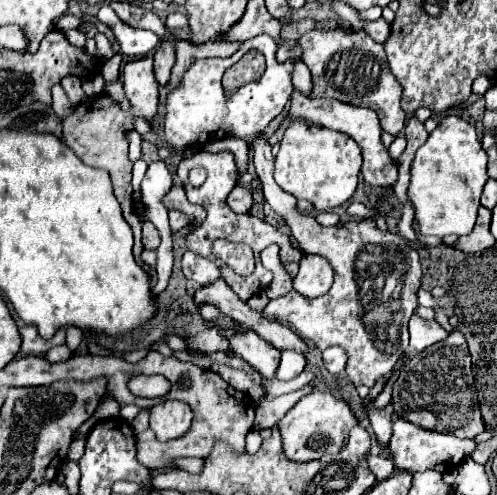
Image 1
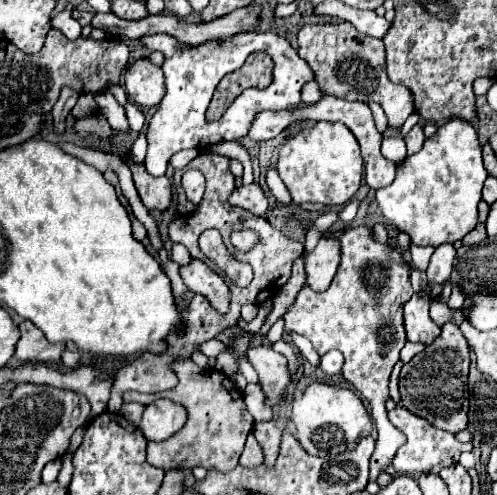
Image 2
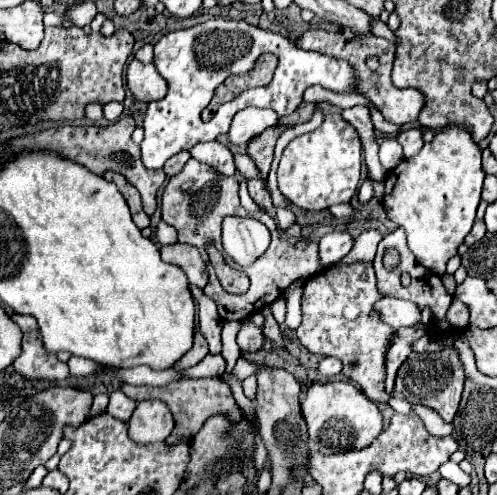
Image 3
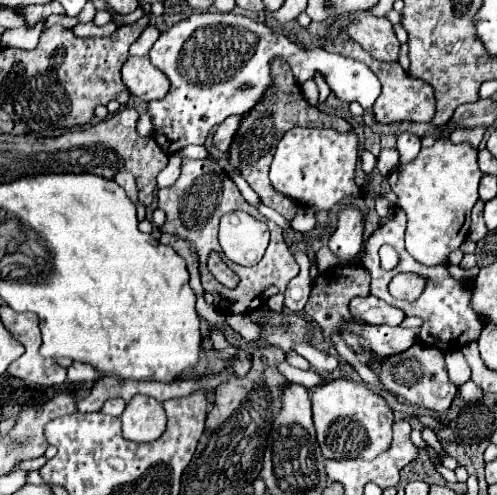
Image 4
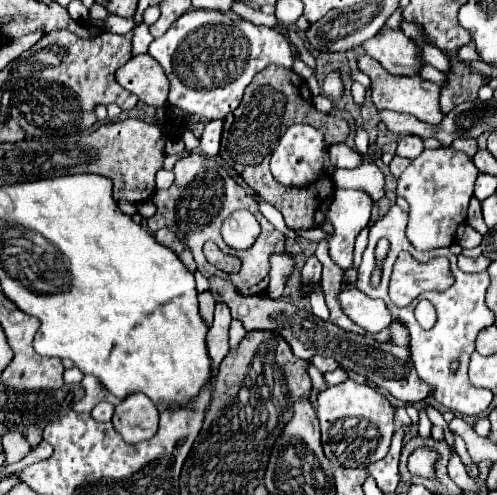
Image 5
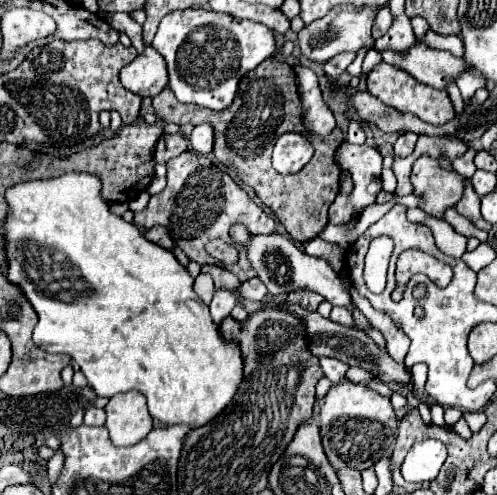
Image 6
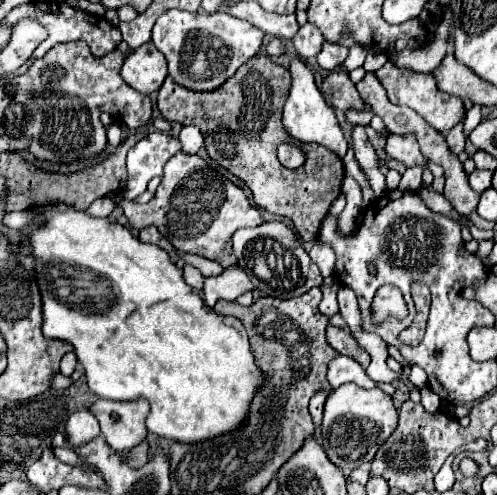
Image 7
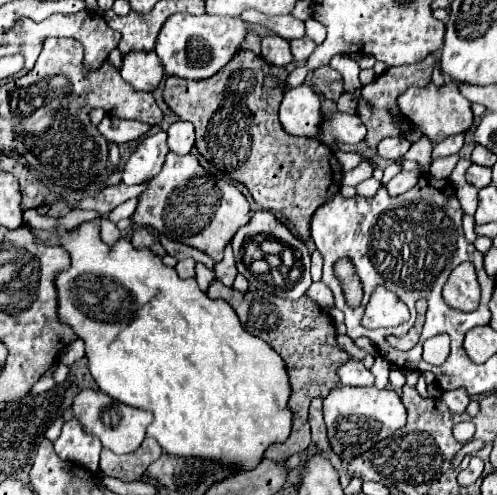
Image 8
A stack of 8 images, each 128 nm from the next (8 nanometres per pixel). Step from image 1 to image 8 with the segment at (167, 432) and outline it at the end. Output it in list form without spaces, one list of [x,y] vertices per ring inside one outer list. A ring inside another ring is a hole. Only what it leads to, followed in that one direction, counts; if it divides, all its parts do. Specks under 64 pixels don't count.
[[[92,388],[82,390],[74,398],[72,414],[80,422],[84,432],[88,432],[90,436],[96,436],[102,442],[102,446],[112,450],[114,454],[130,454],[130,452],[134,452],[142,444],[142,440],[146,436],[146,428],[152,422],[150,412],[126,406],[126,404],[114,400],[112,396],[106,396],[104,392],[92,390]]]

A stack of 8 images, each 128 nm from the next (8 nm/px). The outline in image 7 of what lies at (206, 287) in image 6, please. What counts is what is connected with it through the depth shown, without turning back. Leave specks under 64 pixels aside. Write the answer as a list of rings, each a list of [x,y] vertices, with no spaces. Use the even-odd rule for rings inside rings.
[[[186,264],[182,270],[184,270],[184,280],[186,280],[186,284],[190,284],[190,286],[196,288],[196,290],[200,290],[200,288],[202,288],[202,282],[204,282],[202,272],[196,270],[196,268],[190,266],[190,264]]]

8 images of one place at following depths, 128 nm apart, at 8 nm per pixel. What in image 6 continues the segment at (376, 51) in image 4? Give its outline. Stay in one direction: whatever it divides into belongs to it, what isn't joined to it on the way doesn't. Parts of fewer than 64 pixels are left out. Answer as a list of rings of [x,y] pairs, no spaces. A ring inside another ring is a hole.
[[[416,42],[414,48],[406,50],[404,56],[392,50],[384,50],[382,60],[406,70],[422,84],[438,90],[446,90],[448,84],[454,84],[460,74],[470,70],[470,66],[462,58],[456,58],[444,50],[428,48],[420,42]]]

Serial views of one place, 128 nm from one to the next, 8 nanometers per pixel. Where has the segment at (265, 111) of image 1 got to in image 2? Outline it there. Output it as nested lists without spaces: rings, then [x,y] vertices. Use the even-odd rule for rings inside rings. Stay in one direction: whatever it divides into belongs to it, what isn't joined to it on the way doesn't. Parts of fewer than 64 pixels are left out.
[[[238,32],[236,36],[230,36],[228,40],[208,40],[198,46],[188,46],[176,40],[168,34],[154,34],[142,38],[146,48],[156,50],[164,54],[162,66],[166,96],[158,104],[158,110],[148,122],[146,138],[148,138],[148,152],[144,158],[144,166],[152,176],[162,176],[166,172],[168,160],[172,154],[196,148],[204,150],[206,146],[224,142],[224,140],[240,140],[246,136],[248,124],[252,116],[260,110],[292,110],[300,106],[300,92],[304,84],[312,82],[316,74],[308,66],[304,58],[298,56],[298,52],[290,46],[290,42],[284,36],[272,34],[272,32]],[[256,50],[274,52],[274,82],[272,86],[264,88],[262,92],[242,92],[232,106],[222,114],[220,120],[214,124],[206,124],[206,108],[214,94],[216,84],[224,78],[226,72],[234,72],[242,66],[242,62]]]

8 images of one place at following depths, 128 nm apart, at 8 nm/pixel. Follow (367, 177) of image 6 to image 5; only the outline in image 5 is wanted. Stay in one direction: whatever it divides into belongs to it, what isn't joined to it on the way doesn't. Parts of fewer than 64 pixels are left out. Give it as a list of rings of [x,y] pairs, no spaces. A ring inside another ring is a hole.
[[[336,144],[328,150],[330,162],[334,168],[358,168],[364,164],[364,158],[360,152],[350,148],[348,144]],[[344,190],[336,192],[332,206],[328,210],[328,220],[334,226],[334,236],[330,238],[330,256],[342,268],[352,266],[352,250],[354,238],[368,224],[372,198],[360,190]]]

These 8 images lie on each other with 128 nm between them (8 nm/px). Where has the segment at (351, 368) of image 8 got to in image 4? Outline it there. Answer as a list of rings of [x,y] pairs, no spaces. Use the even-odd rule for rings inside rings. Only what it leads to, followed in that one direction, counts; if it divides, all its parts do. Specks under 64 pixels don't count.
[[[296,346],[294,348],[300,356],[304,356],[310,366],[318,372],[332,372],[338,368],[338,358],[334,354],[328,354],[328,352],[322,352],[318,348],[312,348],[312,346]]]

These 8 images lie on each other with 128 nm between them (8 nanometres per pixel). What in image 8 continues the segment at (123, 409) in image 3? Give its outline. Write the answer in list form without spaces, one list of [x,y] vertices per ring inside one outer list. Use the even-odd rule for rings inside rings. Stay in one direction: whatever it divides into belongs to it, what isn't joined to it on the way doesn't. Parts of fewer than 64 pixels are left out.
[[[74,418],[64,424],[60,438],[54,442],[54,450],[62,460],[80,464],[90,472],[98,472],[98,458],[102,446],[94,436],[88,436]]]

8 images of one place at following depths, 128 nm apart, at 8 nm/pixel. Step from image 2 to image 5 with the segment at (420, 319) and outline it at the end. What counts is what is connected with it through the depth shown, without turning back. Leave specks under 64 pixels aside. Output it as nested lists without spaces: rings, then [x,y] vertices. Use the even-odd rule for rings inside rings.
[[[354,288],[354,294],[340,292],[338,302],[340,302],[344,314],[350,320],[354,320],[360,328],[364,328],[368,334],[380,332],[392,322],[392,316],[390,316],[386,304],[382,300],[372,300],[372,298],[364,296],[362,292],[358,292],[358,288]]]

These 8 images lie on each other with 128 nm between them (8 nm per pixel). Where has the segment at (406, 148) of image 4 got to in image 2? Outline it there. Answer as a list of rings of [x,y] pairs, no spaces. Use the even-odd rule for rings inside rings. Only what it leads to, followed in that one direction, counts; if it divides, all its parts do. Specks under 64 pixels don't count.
[[[416,124],[410,132],[408,132],[408,136],[404,138],[406,140],[406,146],[408,146],[408,156],[410,154],[416,154],[420,148],[422,148],[422,144],[424,144],[424,132],[422,132],[422,126],[420,124]]]

